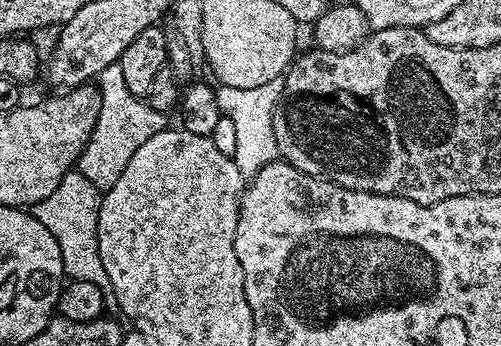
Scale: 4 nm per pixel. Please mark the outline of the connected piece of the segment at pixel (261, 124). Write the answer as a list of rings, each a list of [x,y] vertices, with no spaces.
[[[280,78],[270,80],[270,84],[258,84],[258,88],[215,87],[216,103],[221,115],[234,123],[235,147],[232,159],[238,164],[238,172],[245,180],[256,175],[266,164],[277,161],[278,140],[274,140],[274,112],[283,87]]]

